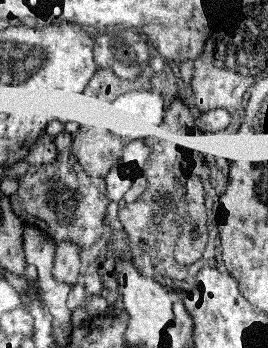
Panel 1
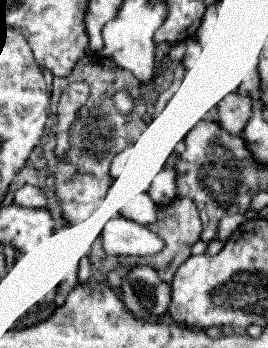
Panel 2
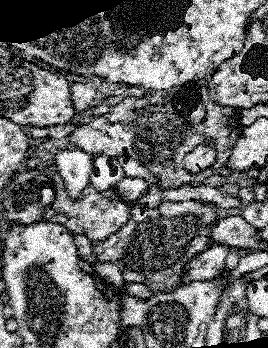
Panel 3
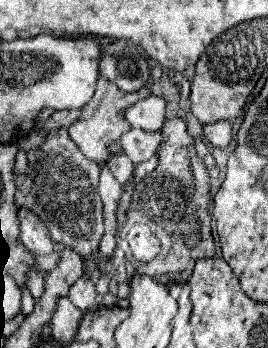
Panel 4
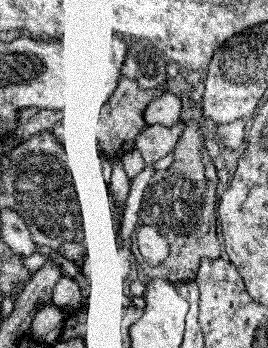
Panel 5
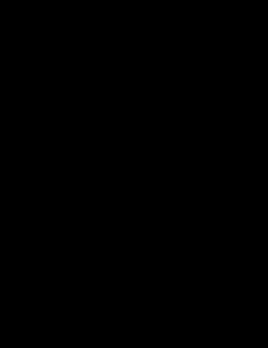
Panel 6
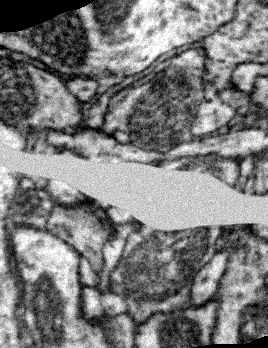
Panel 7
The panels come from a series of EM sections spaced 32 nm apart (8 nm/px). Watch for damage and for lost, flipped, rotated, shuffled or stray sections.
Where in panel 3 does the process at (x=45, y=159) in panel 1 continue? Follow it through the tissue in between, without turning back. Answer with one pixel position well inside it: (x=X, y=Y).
(x=111, y=274)

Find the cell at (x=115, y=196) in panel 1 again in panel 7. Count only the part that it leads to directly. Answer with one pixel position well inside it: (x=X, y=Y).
(x=117, y=214)

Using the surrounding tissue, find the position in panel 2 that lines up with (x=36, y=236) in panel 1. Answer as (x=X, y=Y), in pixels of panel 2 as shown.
(x=256, y=150)

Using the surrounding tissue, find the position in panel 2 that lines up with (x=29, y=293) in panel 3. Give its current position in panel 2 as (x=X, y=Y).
(x=229, y=306)

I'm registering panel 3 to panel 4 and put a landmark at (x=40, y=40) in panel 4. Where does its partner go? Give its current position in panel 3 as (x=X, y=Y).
(x=10, y=281)

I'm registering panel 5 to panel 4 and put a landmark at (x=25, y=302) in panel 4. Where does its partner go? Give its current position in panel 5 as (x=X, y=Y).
(x=5, y=304)

